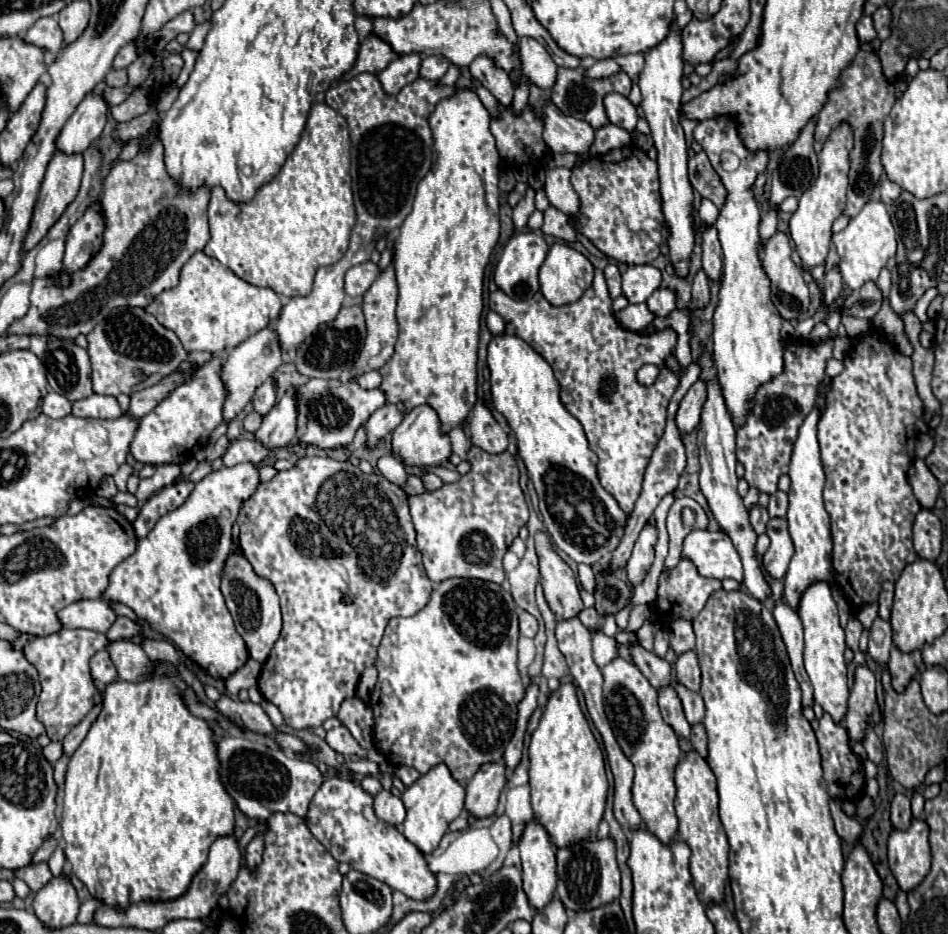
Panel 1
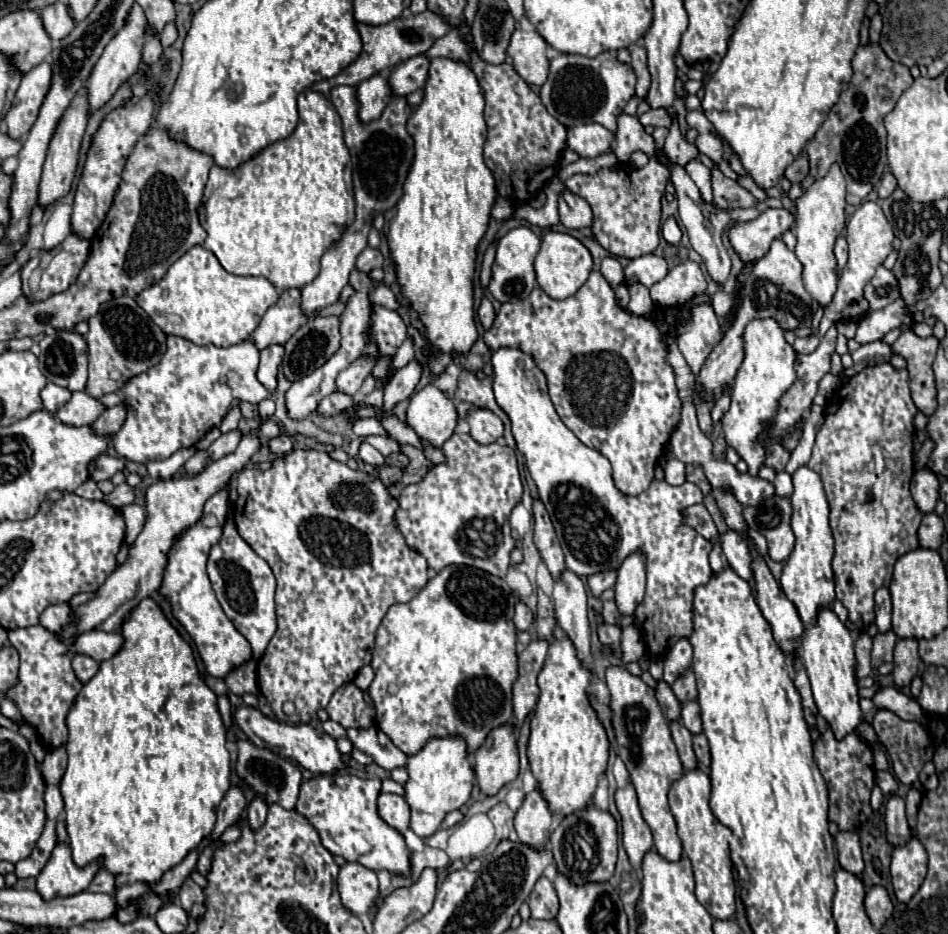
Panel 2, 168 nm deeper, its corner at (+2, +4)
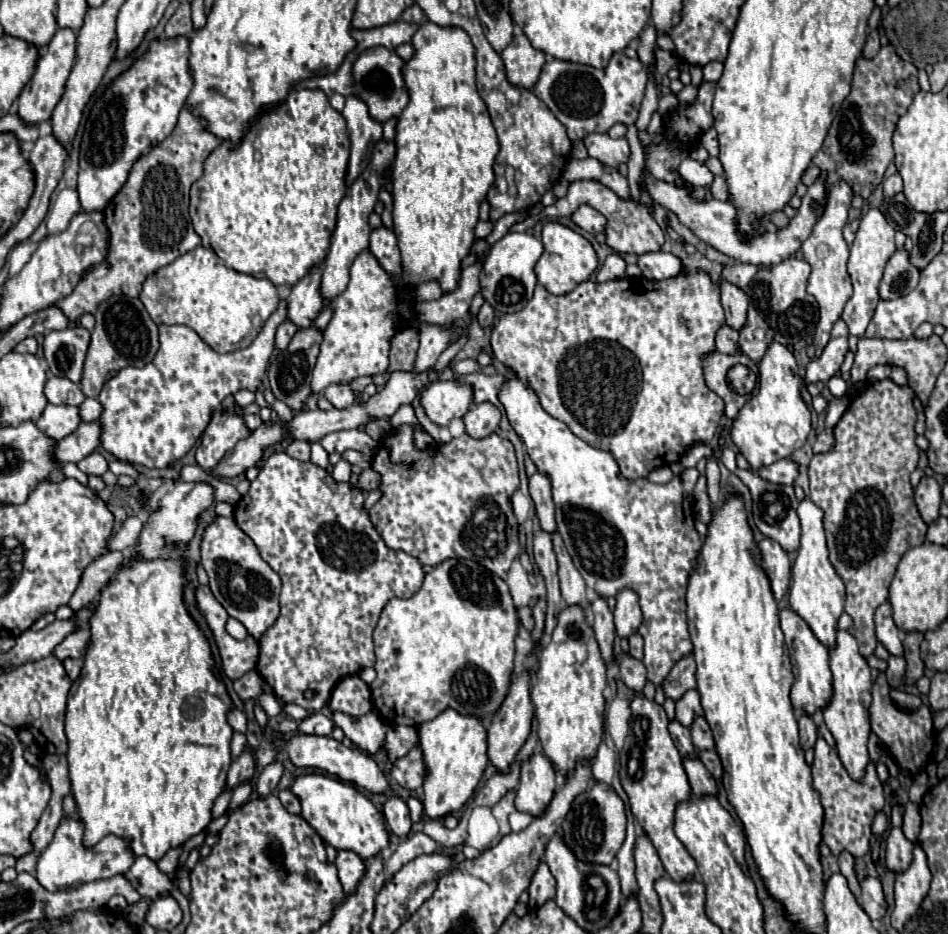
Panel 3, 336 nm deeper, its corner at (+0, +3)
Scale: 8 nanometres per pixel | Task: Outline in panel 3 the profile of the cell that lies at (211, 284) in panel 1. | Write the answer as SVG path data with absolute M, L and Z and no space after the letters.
M204 246L150 274L142 286L140 300L156 324L184 324L220 354L250 346L280 302L278 290L270 280L226 268L214 250Z

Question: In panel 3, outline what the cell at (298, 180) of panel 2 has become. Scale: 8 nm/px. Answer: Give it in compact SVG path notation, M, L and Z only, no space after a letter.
M290 90L288 96L272 106L264 106L258 116L250 122L248 130L244 132L244 136L240 138L238 144L232 144L230 140L224 140L204 162L204 174L200 180L196 180L192 184L190 190L190 220L192 226L196 230L196 234L202 238L202 246L204 248L212 248L220 260L224 260L224 264L236 272L244 272L256 278L268 278L274 286L294 286L312 266L320 264L330 248L330 236L336 228L336 212L338 212L338 204L346 194L346 182L344 182L344 174L348 168L348 156L350 156L350 138L348 138L348 128L346 128L346 120L342 118L340 112L336 112L330 102L328 96L322 90Z

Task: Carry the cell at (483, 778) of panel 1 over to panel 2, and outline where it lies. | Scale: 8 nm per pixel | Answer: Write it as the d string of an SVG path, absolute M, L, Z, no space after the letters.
M504 725L494 729L484 745L474 753L474 775L480 793L492 797L518 775L518 749L514 727Z

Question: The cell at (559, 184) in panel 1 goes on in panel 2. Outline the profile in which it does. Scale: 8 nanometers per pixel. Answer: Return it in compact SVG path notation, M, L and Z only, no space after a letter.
M564 189L560 193L558 209L560 209L560 223L566 229L582 229L582 227L592 225L592 209L590 209L590 205L580 195L574 195L568 189Z

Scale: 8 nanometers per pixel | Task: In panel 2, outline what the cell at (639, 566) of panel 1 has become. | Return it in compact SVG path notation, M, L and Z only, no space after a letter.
M630 553L620 565L614 593L620 613L632 615L646 593L646 557L642 553Z

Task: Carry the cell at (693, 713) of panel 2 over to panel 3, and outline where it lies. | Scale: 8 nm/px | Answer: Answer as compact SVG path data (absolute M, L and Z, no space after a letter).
M696 718L690 732L692 732L692 742L698 750L714 750L712 730L704 718Z

